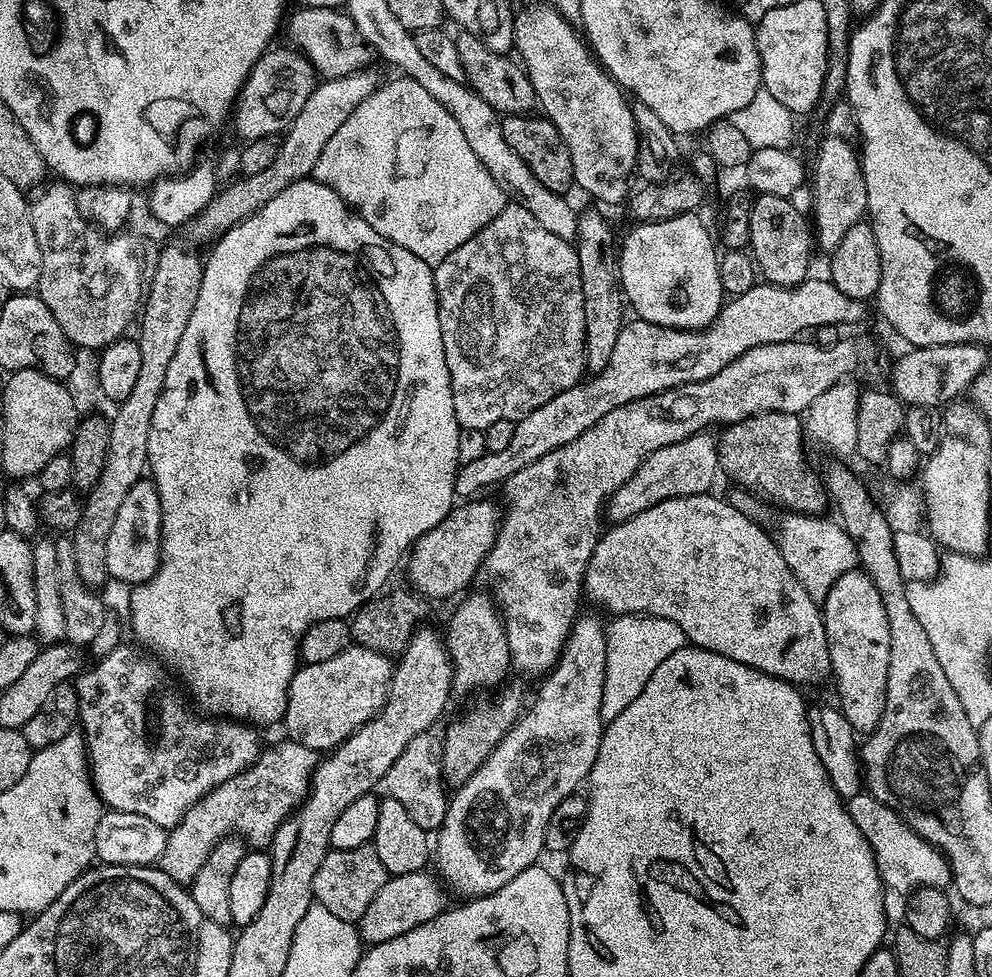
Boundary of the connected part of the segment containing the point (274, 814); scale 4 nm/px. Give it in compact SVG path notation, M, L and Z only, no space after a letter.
M287 738L281 740L281 744L273 748L265 747L245 772L239 772L194 802L194 806L190 806L184 817L170 829L166 850L162 850L158 861L158 867L170 874L170 878L182 885L191 885L210 850L214 850L216 843L225 836L235 834L256 850L271 845L280 824L304 803L318 763L318 754L310 750L310 746L302 746L302 742Z

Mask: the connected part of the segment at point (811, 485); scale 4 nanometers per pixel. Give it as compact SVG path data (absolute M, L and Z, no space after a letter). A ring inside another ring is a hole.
M763 412L762 414L754 414L750 418L746 418L742 422L737 424L727 425L723 429L724 433L719 433L718 436L718 458L720 459L720 472L723 475L728 475L734 483L740 484L741 489L747 490L749 493L755 494L757 497L763 498L765 501L773 500L776 504L781 504L782 507L788 508L784 510L791 510L796 514L803 514L806 516L815 516L817 514L823 513L824 507L829 507L830 497L828 495L828 490L823 479L815 480L814 477L808 473L808 464L804 461L804 444L806 445L806 433L804 430L804 425L802 423L801 417L794 412Z

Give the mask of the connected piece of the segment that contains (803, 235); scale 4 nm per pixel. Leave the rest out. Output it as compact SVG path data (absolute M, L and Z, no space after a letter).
M757 195L750 212L750 238L748 243L763 279L778 287L792 288L810 276L808 263L814 252L814 232L809 221L792 205L787 196Z

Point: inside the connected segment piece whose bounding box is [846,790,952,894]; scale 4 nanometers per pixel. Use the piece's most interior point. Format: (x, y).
(906, 862)

